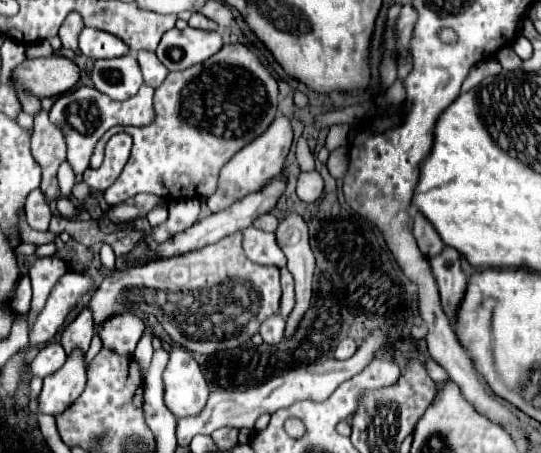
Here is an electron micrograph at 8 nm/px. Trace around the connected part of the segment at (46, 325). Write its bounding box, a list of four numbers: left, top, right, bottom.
[30,272,92,346]

